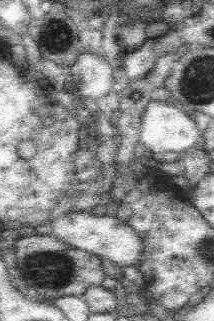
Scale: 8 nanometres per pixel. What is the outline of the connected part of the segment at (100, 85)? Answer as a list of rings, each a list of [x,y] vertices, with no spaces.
[[[83,52],[69,67],[74,83],[82,96],[96,102],[104,94],[112,90],[113,66],[105,60],[103,55]]]

